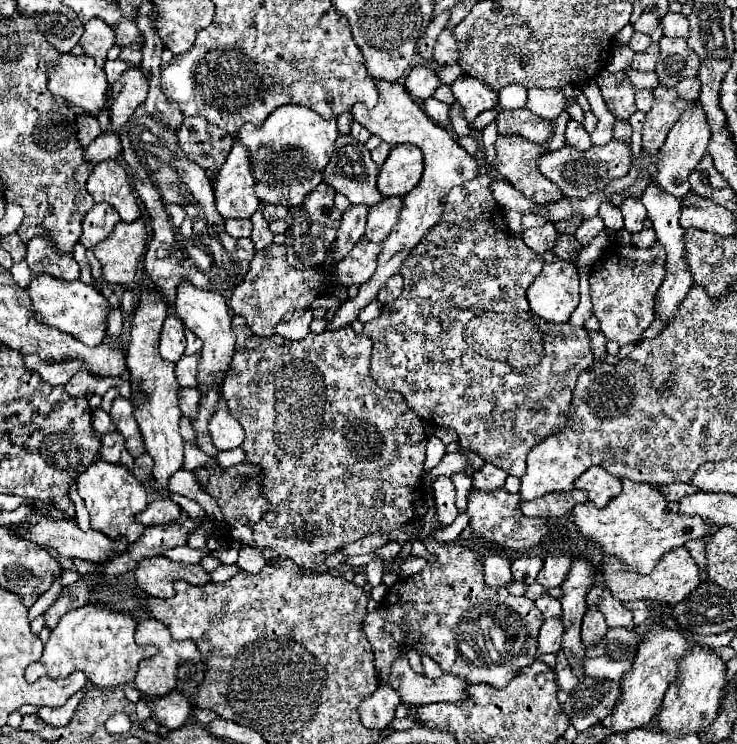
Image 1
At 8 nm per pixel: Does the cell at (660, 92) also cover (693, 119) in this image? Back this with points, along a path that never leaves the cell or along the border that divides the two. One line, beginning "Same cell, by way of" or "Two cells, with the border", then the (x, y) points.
Two cells, with the border (659, 152), (663, 143), (665, 143), (668, 132), (672, 129), (672, 124), (675, 124), (676, 120), (680, 119), (684, 110), (692, 108), (695, 101)

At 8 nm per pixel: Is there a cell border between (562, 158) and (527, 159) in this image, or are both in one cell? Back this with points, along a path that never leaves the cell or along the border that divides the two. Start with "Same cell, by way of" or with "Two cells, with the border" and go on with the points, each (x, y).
Two cells, with the border (564, 198), (563, 192), (559, 187), (552, 181), (549, 181), (539, 171), (538, 160), (545, 153), (561, 149), (566, 144)

